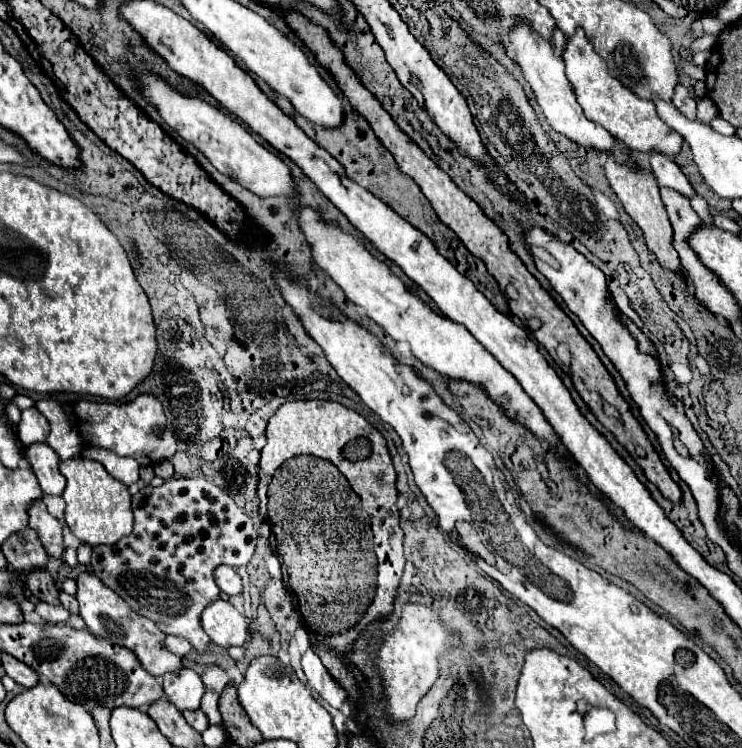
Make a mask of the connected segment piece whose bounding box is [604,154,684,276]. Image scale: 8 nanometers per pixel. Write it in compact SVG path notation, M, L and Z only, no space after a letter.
M608 154L608 160L606 160L604 168L606 168L606 178L610 182L610 188L616 192L616 196L622 202L626 214L640 226L640 230L644 234L644 242L646 242L648 250L656 256L658 264L662 268L674 272L674 274L684 276L678 252L672 246L672 226L670 226L670 220L666 216L662 198L658 194L658 184L654 180L654 176L638 176L638 172L636 174L630 172L630 168L626 170L626 168L622 168L622 164L614 164L614 158L610 154Z

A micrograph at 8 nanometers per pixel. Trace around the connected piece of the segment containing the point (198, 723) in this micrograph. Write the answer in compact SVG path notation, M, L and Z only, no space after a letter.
M186 710L186 712L182 712L182 714L184 714L186 722L188 722L194 730L204 732L204 730L208 728L208 718L206 718L206 714L204 714L202 710Z

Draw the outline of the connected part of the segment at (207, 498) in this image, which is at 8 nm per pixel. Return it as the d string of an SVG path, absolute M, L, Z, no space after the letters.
M172 478L162 486L146 486L132 496L134 530L120 538L114 546L98 546L92 550L94 574L114 592L118 592L134 612L146 616L162 628L164 634L186 638L200 654L208 652L210 638L202 630L202 610L220 598L220 590L214 582L214 568L220 564L238 568L246 566L256 548L256 530L252 520L234 504L234 500L222 492L216 484L204 478Z

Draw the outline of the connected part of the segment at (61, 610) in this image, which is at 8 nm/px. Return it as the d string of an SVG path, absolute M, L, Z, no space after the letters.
M46 602L36 604L36 612L42 616L44 622L50 622L50 624L66 624L70 618L70 612L64 606L52 606Z

